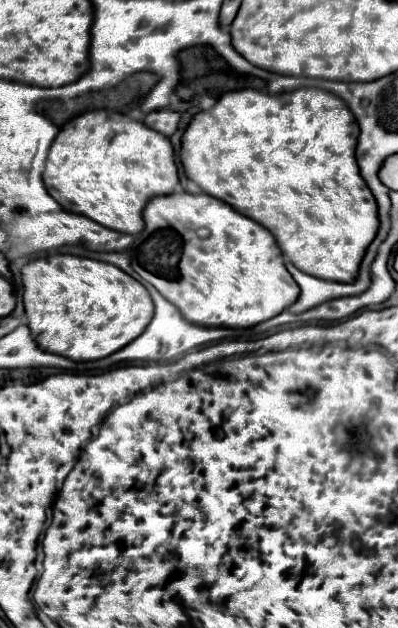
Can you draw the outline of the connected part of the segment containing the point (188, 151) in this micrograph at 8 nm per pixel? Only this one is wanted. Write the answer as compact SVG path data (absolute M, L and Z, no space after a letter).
M302 87L290 93L280 93L278 95L266 94L256 89L240 89L224 93L218 103L208 109L208 111L200 111L190 125L186 127L184 135L182 135L182 151L180 151L180 159L184 165L184 171L188 175L188 179L192 179L194 183L198 183L204 193L218 197L222 201L226 201L228 205L232 205L238 213L256 219L260 225L264 225L266 229L270 229L282 249L282 253L286 257L290 257L290 261L304 273L320 277L320 279L330 279L330 281L352 281L356 277L356 271L360 267L360 261L364 257L366 247L372 243L376 231L378 231L378 213L376 213L376 201L374 195L370 191L370 187L364 183L358 163L356 163L356 143L358 143L358 123L352 115L352 111L348 111L348 105L324 91L324 89L316 89L316 87Z

